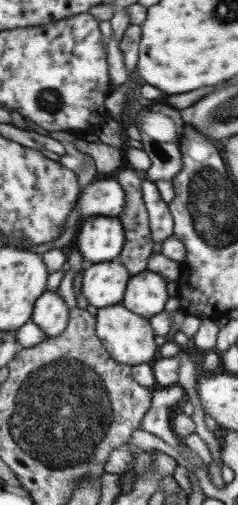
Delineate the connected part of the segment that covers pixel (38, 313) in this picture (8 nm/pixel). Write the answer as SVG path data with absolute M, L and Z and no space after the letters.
M45 290L33 304L30 321L45 332L45 337L56 337L67 324L69 309L56 290Z

